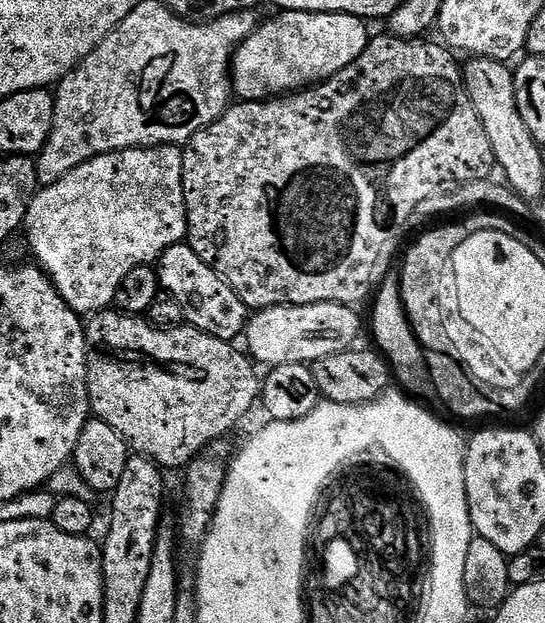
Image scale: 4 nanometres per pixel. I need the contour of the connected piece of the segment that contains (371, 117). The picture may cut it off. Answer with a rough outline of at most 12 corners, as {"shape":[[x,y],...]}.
{"shape":[[374,34],[184,144],[254,312],[358,305],[494,174],[454,52]]}

